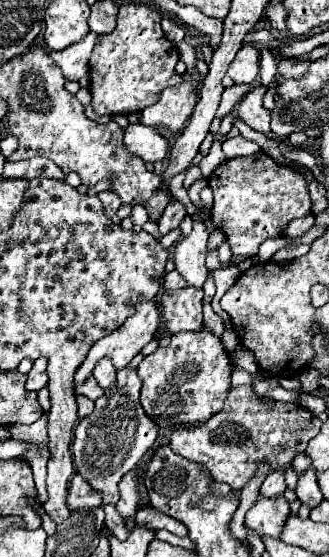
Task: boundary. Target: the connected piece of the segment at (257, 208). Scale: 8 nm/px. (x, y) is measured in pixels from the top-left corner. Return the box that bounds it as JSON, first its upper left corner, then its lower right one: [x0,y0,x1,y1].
[209,151,311,257]

